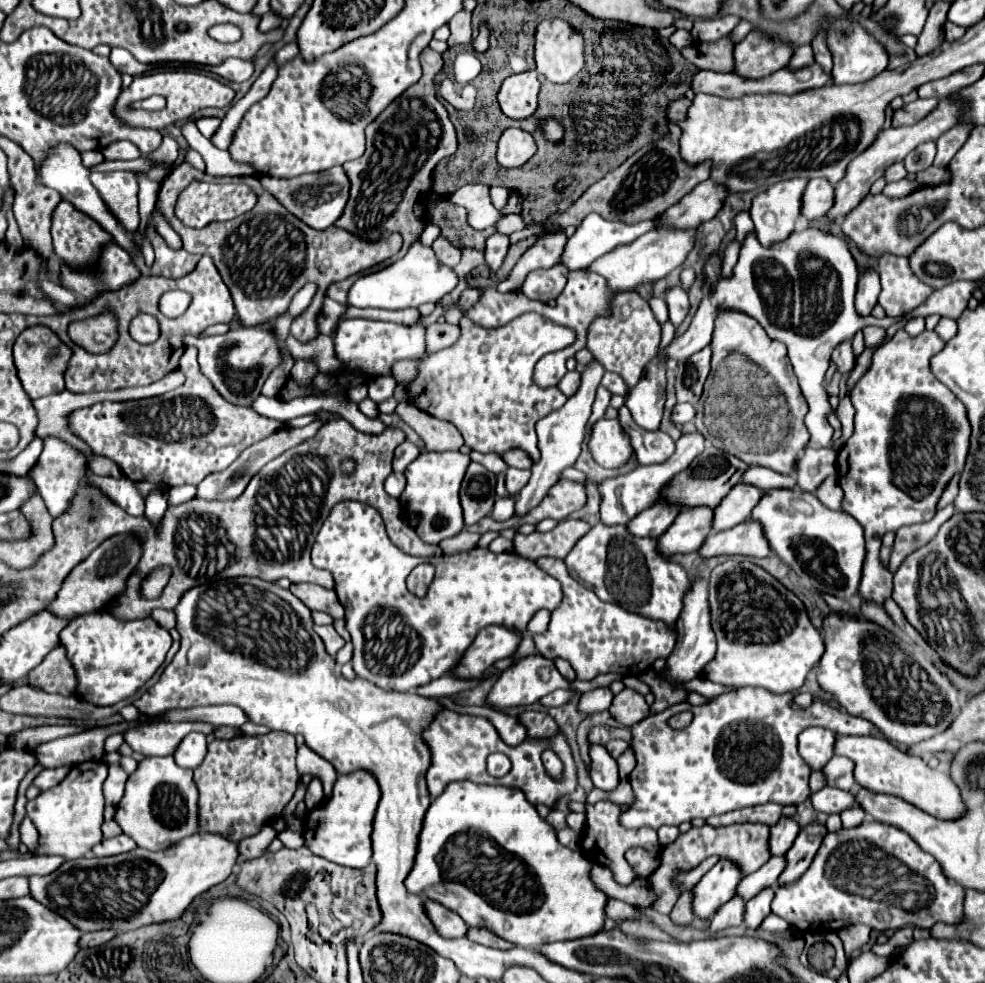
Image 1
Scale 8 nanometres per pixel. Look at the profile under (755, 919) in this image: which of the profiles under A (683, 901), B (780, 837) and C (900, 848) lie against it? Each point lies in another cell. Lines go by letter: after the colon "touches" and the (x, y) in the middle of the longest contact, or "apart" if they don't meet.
A: apart
B: apart
C: touches (771, 900)

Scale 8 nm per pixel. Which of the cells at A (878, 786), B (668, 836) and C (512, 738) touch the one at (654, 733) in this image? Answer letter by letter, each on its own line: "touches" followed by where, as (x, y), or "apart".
A: touches (854, 734)
B: touches (666, 825)
C: apart

